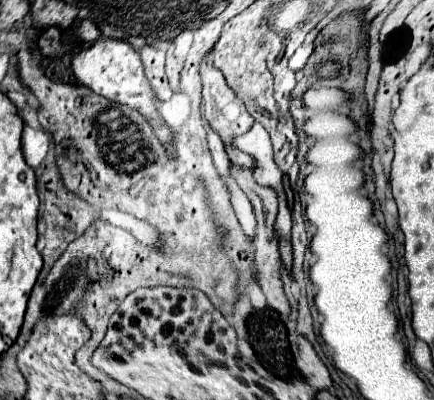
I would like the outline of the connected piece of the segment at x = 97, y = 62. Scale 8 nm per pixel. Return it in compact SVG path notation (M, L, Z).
M100 37L96 41L92 41L88 49L80 51L74 57L71 69L73 76L78 79L78 83L86 85L88 89L92 89L94 93L98 93L106 99L112 99L116 103L124 103L132 109L138 109L150 121L150 125L156 129L156 95L144 77L140 55L132 45L128 45L126 41L120 41L120 39Z

